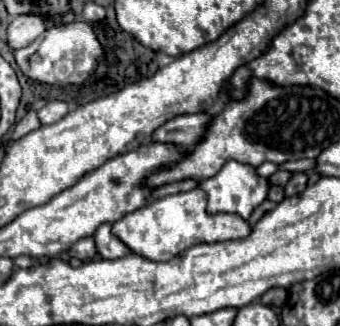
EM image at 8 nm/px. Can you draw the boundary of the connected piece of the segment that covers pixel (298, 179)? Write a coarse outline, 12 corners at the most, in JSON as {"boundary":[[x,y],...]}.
{"boundary":[[293,173],[285,195],[299,195],[307,187],[305,173]]}

